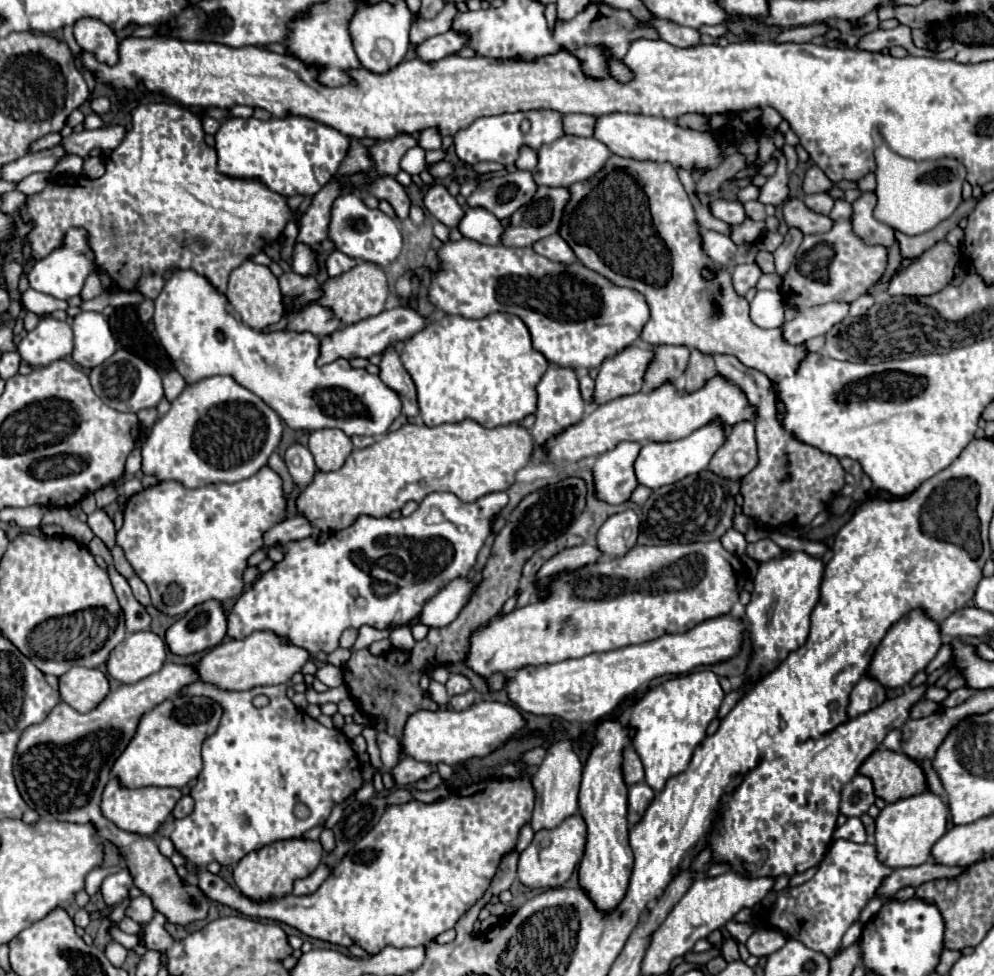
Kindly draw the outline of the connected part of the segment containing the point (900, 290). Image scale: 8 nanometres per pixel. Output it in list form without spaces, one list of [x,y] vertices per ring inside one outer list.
[[[948,241],[936,243],[924,251],[914,263],[900,267],[894,279],[888,283],[890,295],[934,295],[944,289],[952,277],[954,267],[960,261],[960,251]]]

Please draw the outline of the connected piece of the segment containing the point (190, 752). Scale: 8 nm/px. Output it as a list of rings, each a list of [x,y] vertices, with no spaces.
[[[174,697],[156,705],[152,711],[142,715],[134,739],[126,745],[122,755],[110,769],[122,787],[184,787],[202,771],[200,747],[202,741],[216,731],[222,709],[208,697]]]

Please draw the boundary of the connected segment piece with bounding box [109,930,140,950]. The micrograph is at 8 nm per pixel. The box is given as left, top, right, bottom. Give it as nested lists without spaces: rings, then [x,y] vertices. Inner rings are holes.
[[[109,930],[109,934],[114,941],[120,943],[128,950],[136,947],[138,941],[140,941],[140,935],[138,935],[138,933],[136,933],[136,935],[113,935],[112,930]]]

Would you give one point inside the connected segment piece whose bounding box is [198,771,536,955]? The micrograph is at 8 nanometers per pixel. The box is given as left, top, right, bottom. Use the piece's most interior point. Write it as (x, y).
(423, 865)

